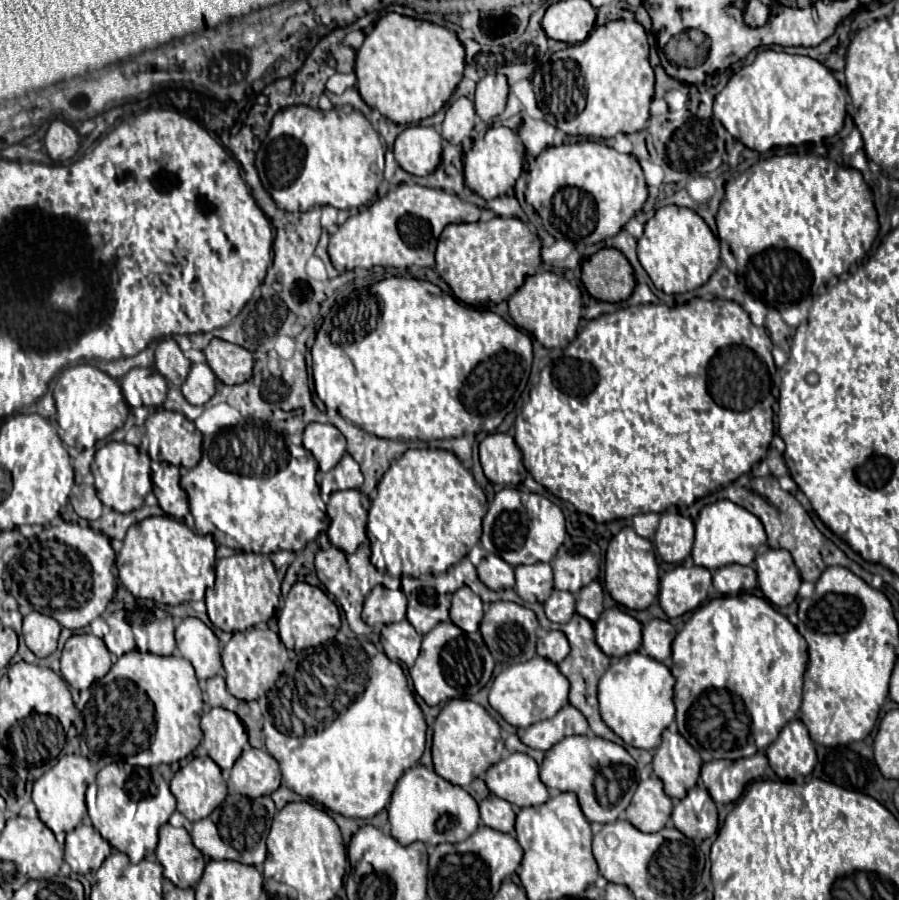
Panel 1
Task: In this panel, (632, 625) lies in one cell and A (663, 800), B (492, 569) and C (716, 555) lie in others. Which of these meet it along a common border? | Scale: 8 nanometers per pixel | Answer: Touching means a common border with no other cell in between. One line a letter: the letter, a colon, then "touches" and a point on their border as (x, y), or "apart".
A: apart
B: apart
C: apart

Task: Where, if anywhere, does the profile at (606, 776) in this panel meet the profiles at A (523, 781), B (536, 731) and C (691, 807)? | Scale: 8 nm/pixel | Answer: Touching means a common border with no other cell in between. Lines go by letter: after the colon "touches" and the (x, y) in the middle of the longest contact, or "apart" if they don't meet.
A: touches (542, 780)
B: touches (565, 737)
C: apart

